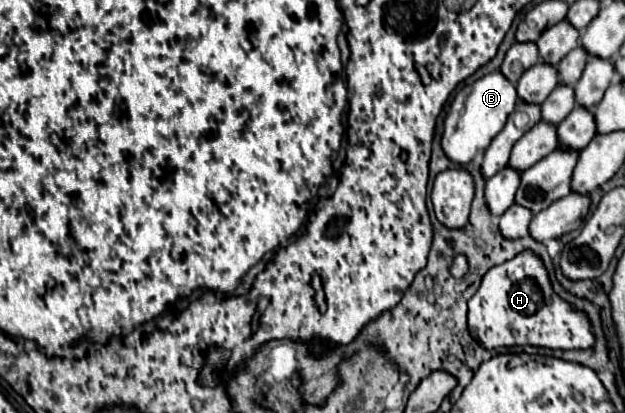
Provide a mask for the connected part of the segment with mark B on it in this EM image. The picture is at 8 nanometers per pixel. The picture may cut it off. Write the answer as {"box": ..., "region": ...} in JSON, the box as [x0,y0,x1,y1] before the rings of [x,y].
{"box":[442,72,516,164],"region":[[[500,72],[486,74],[476,82],[458,90],[454,100],[450,102],[450,110],[444,118],[444,134],[442,134],[442,150],[454,164],[468,164],[480,150],[486,150],[494,136],[504,128],[508,116],[516,106],[516,86],[506,80]]]}

